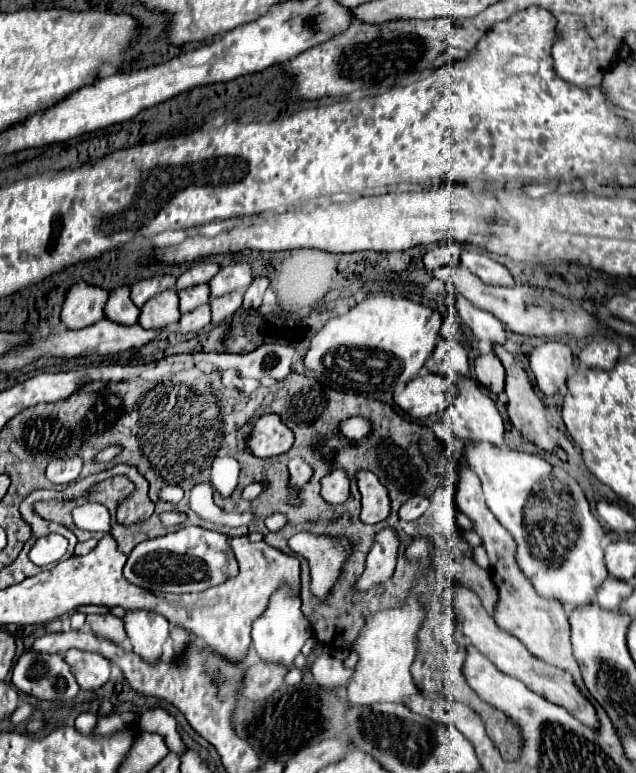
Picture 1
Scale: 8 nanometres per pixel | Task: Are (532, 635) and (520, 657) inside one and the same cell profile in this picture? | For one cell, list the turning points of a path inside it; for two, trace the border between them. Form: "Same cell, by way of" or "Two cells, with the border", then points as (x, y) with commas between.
Two cells, with the border (492, 614), (495, 623), (503, 631), (517, 637), (533, 655), (542, 659), (542, 662), (568, 671), (573, 676), (575, 685), (587, 697)

